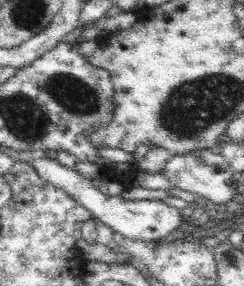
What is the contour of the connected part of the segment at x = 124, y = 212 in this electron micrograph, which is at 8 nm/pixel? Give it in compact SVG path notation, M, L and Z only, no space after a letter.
M42 154L32 161L33 167L38 170L40 176L48 183L60 188L60 190L70 194L76 199L78 204L84 206L91 212L91 216L96 216L102 223L106 224L115 235L123 236L127 242L131 241L150 241L153 244L172 232L184 231L186 229L185 219L180 210L167 203L167 201L123 201L118 197L106 197L99 189L92 186L90 179L84 179L72 168L62 167L56 159L46 159Z

